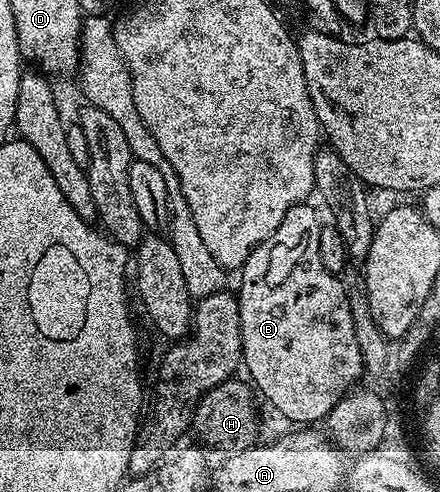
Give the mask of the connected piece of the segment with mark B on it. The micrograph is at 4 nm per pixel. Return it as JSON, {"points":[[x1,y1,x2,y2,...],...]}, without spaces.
{"points":[[295,204,286,210,286,218,282,218,278,230,252,251,238,272,243,367,248,367,255,391,296,426,312,426,317,423,315,420,323,421,335,404,353,390,360,372,365,371,358,338,354,338,354,318,350,314,345,281,322,266,322,254,318,254,322,221,310,205]]}

